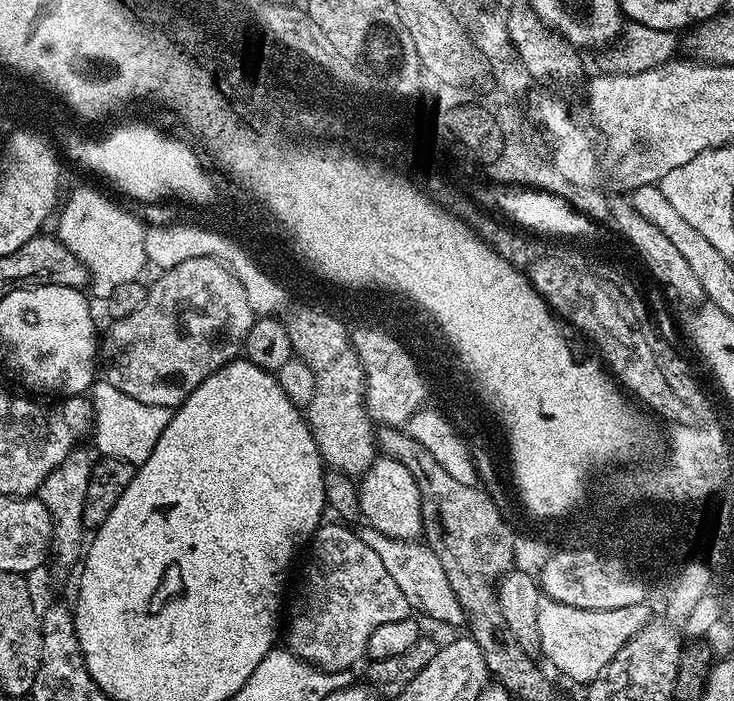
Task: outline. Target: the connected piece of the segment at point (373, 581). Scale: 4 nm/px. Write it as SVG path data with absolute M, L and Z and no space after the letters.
M340 522L328 523L321 523L310 537L312 553L308 556L308 569L300 584L292 617L286 620L286 647L313 668L342 672L365 659L370 634L374 634L378 626L409 619L410 609L406 594L398 590L398 582L394 582L386 566L382 566L382 558L362 542L359 534L348 529L351 527Z

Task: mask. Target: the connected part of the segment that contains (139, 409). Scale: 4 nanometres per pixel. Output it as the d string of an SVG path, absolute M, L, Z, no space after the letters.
M100 378L90 389L92 413L94 415L95 451L101 457L110 460L130 462L139 466L154 454L154 446L158 446L158 438L162 438L162 430L170 422L173 409L166 406L146 405L129 395L116 390L107 380Z

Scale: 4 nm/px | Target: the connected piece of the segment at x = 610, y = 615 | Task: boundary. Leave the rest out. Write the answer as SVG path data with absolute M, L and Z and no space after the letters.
M545 599L538 610L538 638L543 659L548 659L562 675L572 680L579 676L595 678L618 650L650 623L648 607L647 603L642 603L618 610L582 610Z

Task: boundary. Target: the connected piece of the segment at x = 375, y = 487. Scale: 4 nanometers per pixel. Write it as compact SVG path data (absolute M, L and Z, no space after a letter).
M381 455L359 477L358 487L360 515L366 521L367 527L377 528L379 532L395 540L419 541L421 539L424 519L418 482L401 460L396 460L393 456Z

